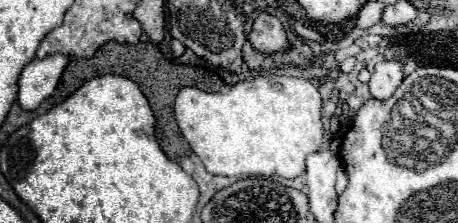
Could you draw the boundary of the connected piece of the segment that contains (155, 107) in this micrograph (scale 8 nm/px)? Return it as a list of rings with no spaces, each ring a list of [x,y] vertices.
[[[108,41],[104,43],[94,57],[90,59],[72,59],[62,77],[60,77],[60,83],[58,83],[58,89],[56,93],[52,95],[52,101],[54,103],[60,103],[64,101],[68,95],[72,95],[84,81],[92,79],[92,77],[100,77],[100,75],[122,75],[122,77],[128,77],[132,79],[140,91],[144,93],[144,97],[150,101],[150,107],[154,111],[154,117],[156,117],[156,139],[160,143],[160,149],[172,159],[172,161],[180,161],[184,155],[188,155],[188,143],[186,139],[180,135],[178,131],[178,125],[176,125],[176,119],[174,119],[174,113],[172,113],[172,103],[174,103],[174,97],[176,93],[182,89],[182,87],[196,87],[196,89],[202,89],[202,91],[220,91],[222,89],[222,79],[208,67],[192,67],[192,65],[174,65],[170,61],[166,61],[158,49],[158,45],[150,43],[150,41],[140,41],[136,45],[122,45],[122,43],[114,43],[114,41]]]

